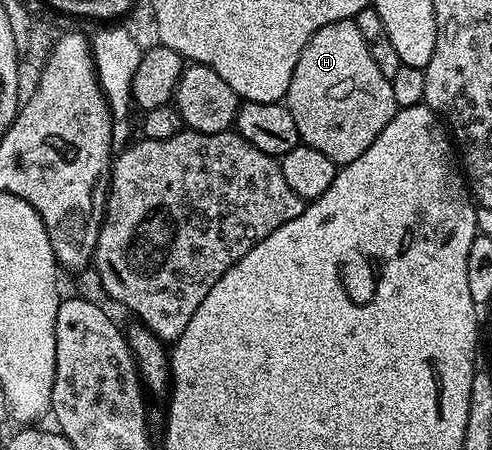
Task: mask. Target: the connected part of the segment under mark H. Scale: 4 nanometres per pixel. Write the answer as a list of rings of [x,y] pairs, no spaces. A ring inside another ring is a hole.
[[[354,20],[332,22],[312,34],[308,46],[304,46],[300,54],[300,62],[296,62],[296,70],[292,70],[292,82],[288,82],[284,103],[296,121],[299,141],[332,158],[335,166],[360,158],[360,154],[364,154],[364,150],[368,150],[376,138],[380,138],[380,130],[392,122],[399,110],[396,98],[392,95],[390,80],[380,74],[368,50],[368,42],[364,42]]]

